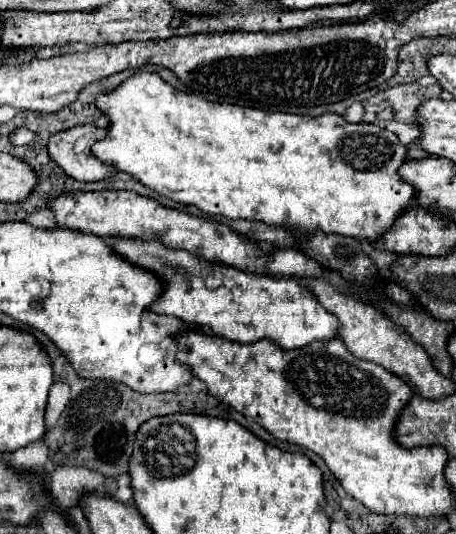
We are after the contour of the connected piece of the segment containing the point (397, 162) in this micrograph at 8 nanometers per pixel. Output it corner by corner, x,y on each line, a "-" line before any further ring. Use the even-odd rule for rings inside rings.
140,72
140,74
134,74
134,76
126,78
118,88
114,88
106,94
98,94
94,98
94,104
104,116
110,118
106,138
92,146
92,154
100,162
104,162
108,166
114,166
120,172
128,172
130,176
140,180
150,190
156,190
156,192
172,198
174,202
192,204
192,206
196,206
202,212
212,214
212,216
220,214
220,216
234,218
234,220
236,218
246,218
246,220
252,218
252,220
262,220
268,226
284,226
284,228
300,226
300,230
320,228
324,234
340,234
340,236
374,240
374,238
380,238
380,234
384,234
394,224
396,216
400,216
402,210
412,204
412,186
408,182
400,180
400,174
398,174
398,168
406,160
406,148
400,144
400,140
394,132
388,132
388,130
384,130
376,124
366,124
366,122
350,124
340,114
322,114
322,116
312,118
312,116
296,116
296,114
286,114
286,112
267,112
256,110
256,108
240,108
236,104
210,102
210,100
198,98
194,94
172,88
156,72

